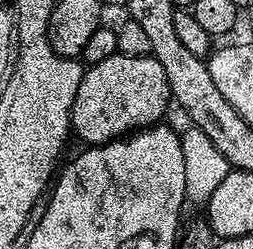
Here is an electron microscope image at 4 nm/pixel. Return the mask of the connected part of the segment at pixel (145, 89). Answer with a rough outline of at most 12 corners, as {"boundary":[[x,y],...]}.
{"boundary":[[117,52],[83,72],[73,136],[103,145],[171,105],[156,58]]}

